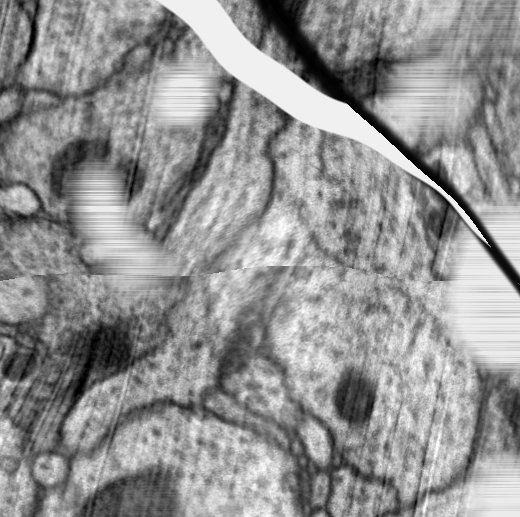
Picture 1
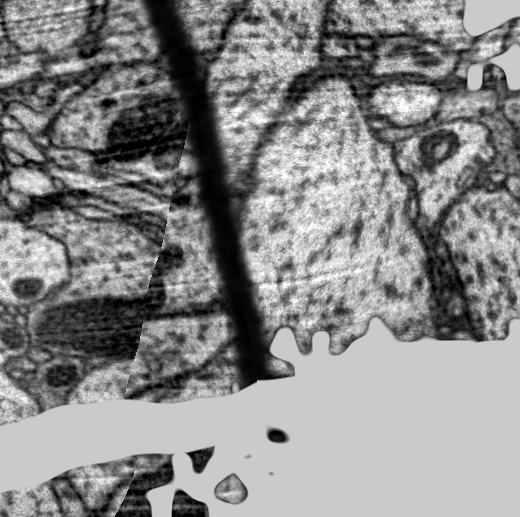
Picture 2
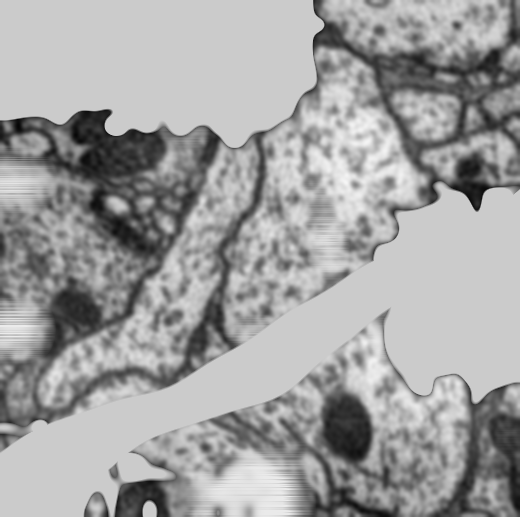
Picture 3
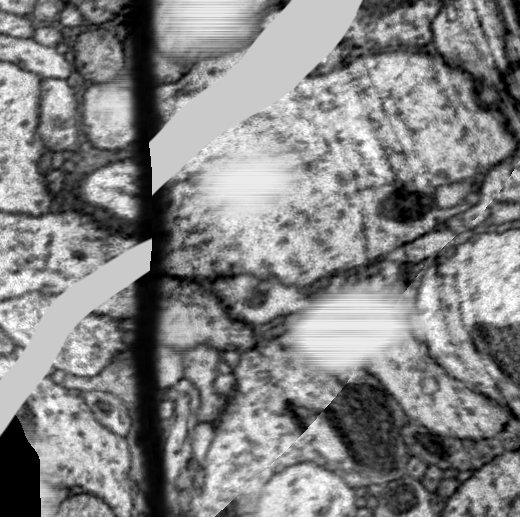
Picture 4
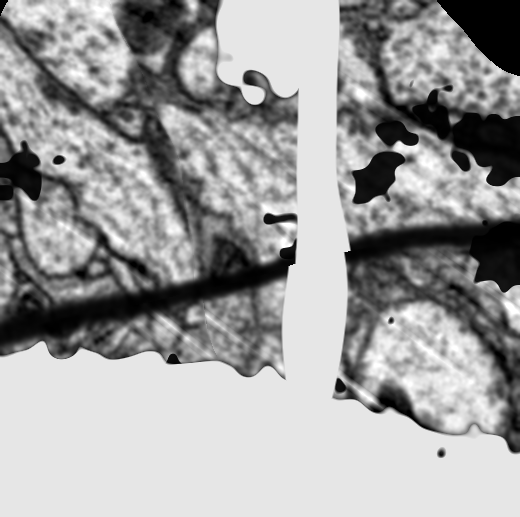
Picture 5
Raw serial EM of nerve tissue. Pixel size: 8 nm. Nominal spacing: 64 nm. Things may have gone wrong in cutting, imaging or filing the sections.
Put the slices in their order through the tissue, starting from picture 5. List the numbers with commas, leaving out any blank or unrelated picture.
5, 2, 4, 1, 3

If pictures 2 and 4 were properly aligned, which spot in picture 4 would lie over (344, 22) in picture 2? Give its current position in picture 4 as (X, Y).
(22, 191)

